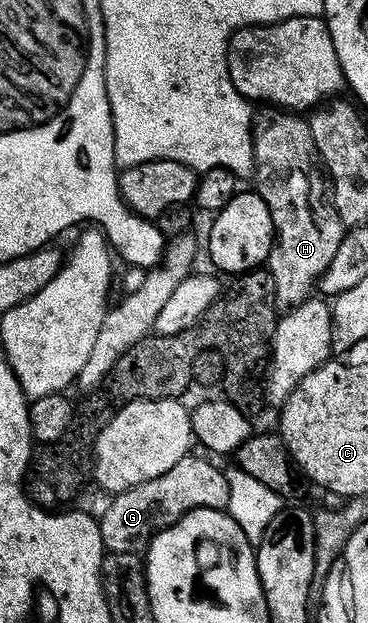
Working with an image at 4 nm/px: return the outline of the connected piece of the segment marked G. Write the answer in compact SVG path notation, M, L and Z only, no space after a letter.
M189 454L170 466L166 474L138 482L125 492L115 493L108 504L108 509L98 519L98 531L108 552L139 552L147 549L156 533L178 522L190 510L195 508L227 509L228 486L223 471L215 468L208 460L197 454Z

